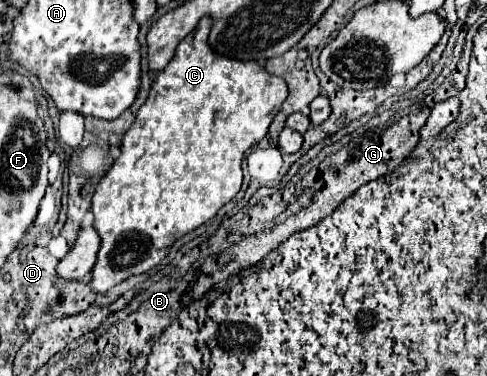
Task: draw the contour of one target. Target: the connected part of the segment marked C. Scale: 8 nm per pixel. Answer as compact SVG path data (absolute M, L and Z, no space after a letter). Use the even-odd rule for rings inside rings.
M202 17L196 31L178 45L168 67L156 75L150 97L138 109L136 121L122 139L120 157L96 185L92 213L94 229L100 233L102 245L90 287L98 293L106 293L130 275L140 275L156 267L176 239L204 225L240 191L244 153L264 139L274 115L288 97L286 81L274 73L266 73L262 65L210 51L210 25L210 17Z

